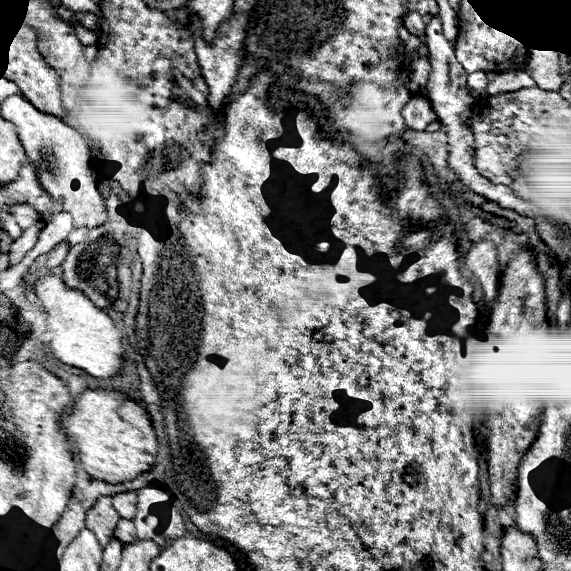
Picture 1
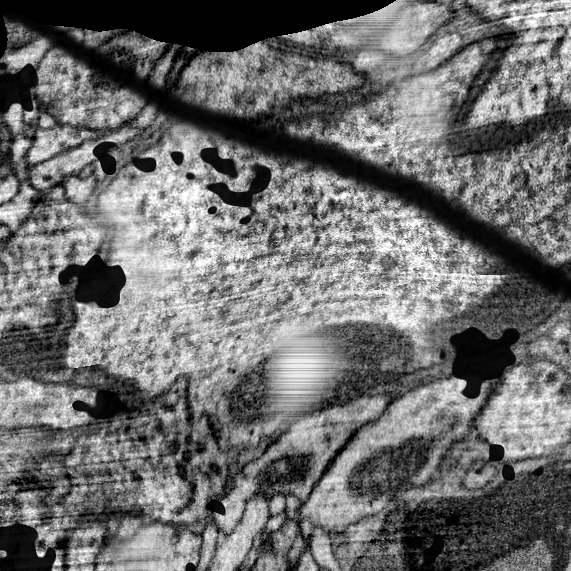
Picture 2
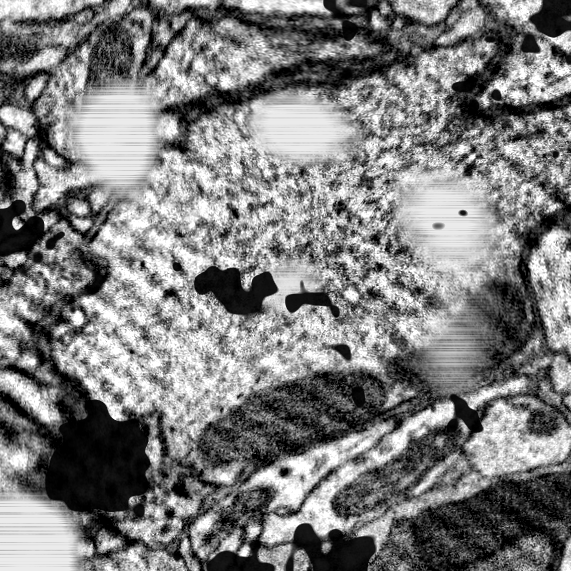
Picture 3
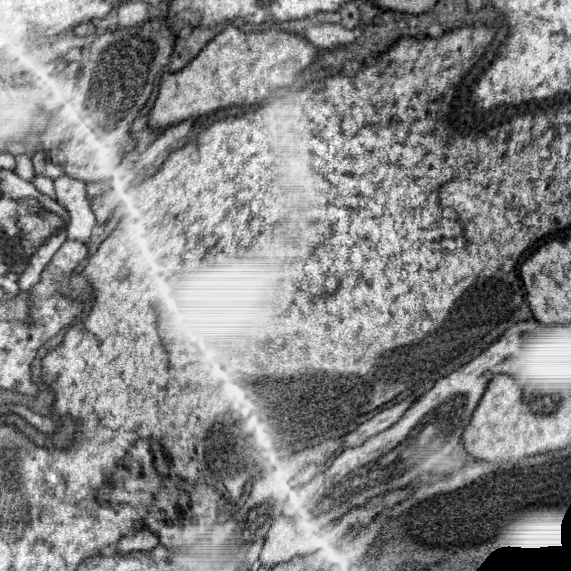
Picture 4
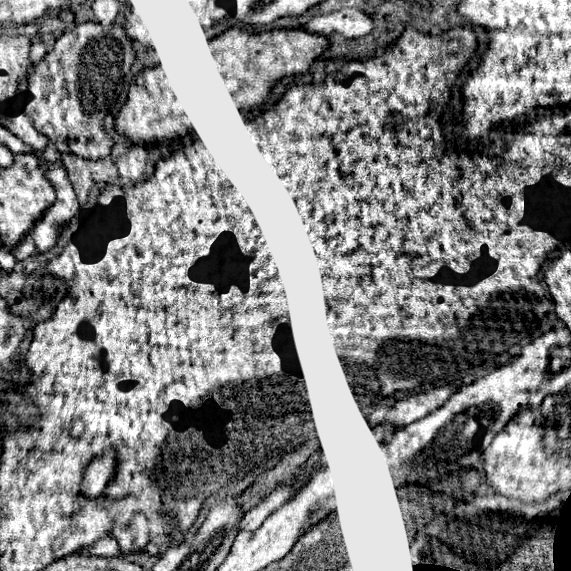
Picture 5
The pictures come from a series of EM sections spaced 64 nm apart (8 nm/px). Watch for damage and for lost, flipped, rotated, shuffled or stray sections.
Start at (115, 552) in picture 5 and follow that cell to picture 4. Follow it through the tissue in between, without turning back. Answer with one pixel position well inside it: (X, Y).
(143, 540)

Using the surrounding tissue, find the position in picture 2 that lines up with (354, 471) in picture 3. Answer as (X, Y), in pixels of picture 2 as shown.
(360, 448)

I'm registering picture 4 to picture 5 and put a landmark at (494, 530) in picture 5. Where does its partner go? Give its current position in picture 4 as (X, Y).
(486, 500)

